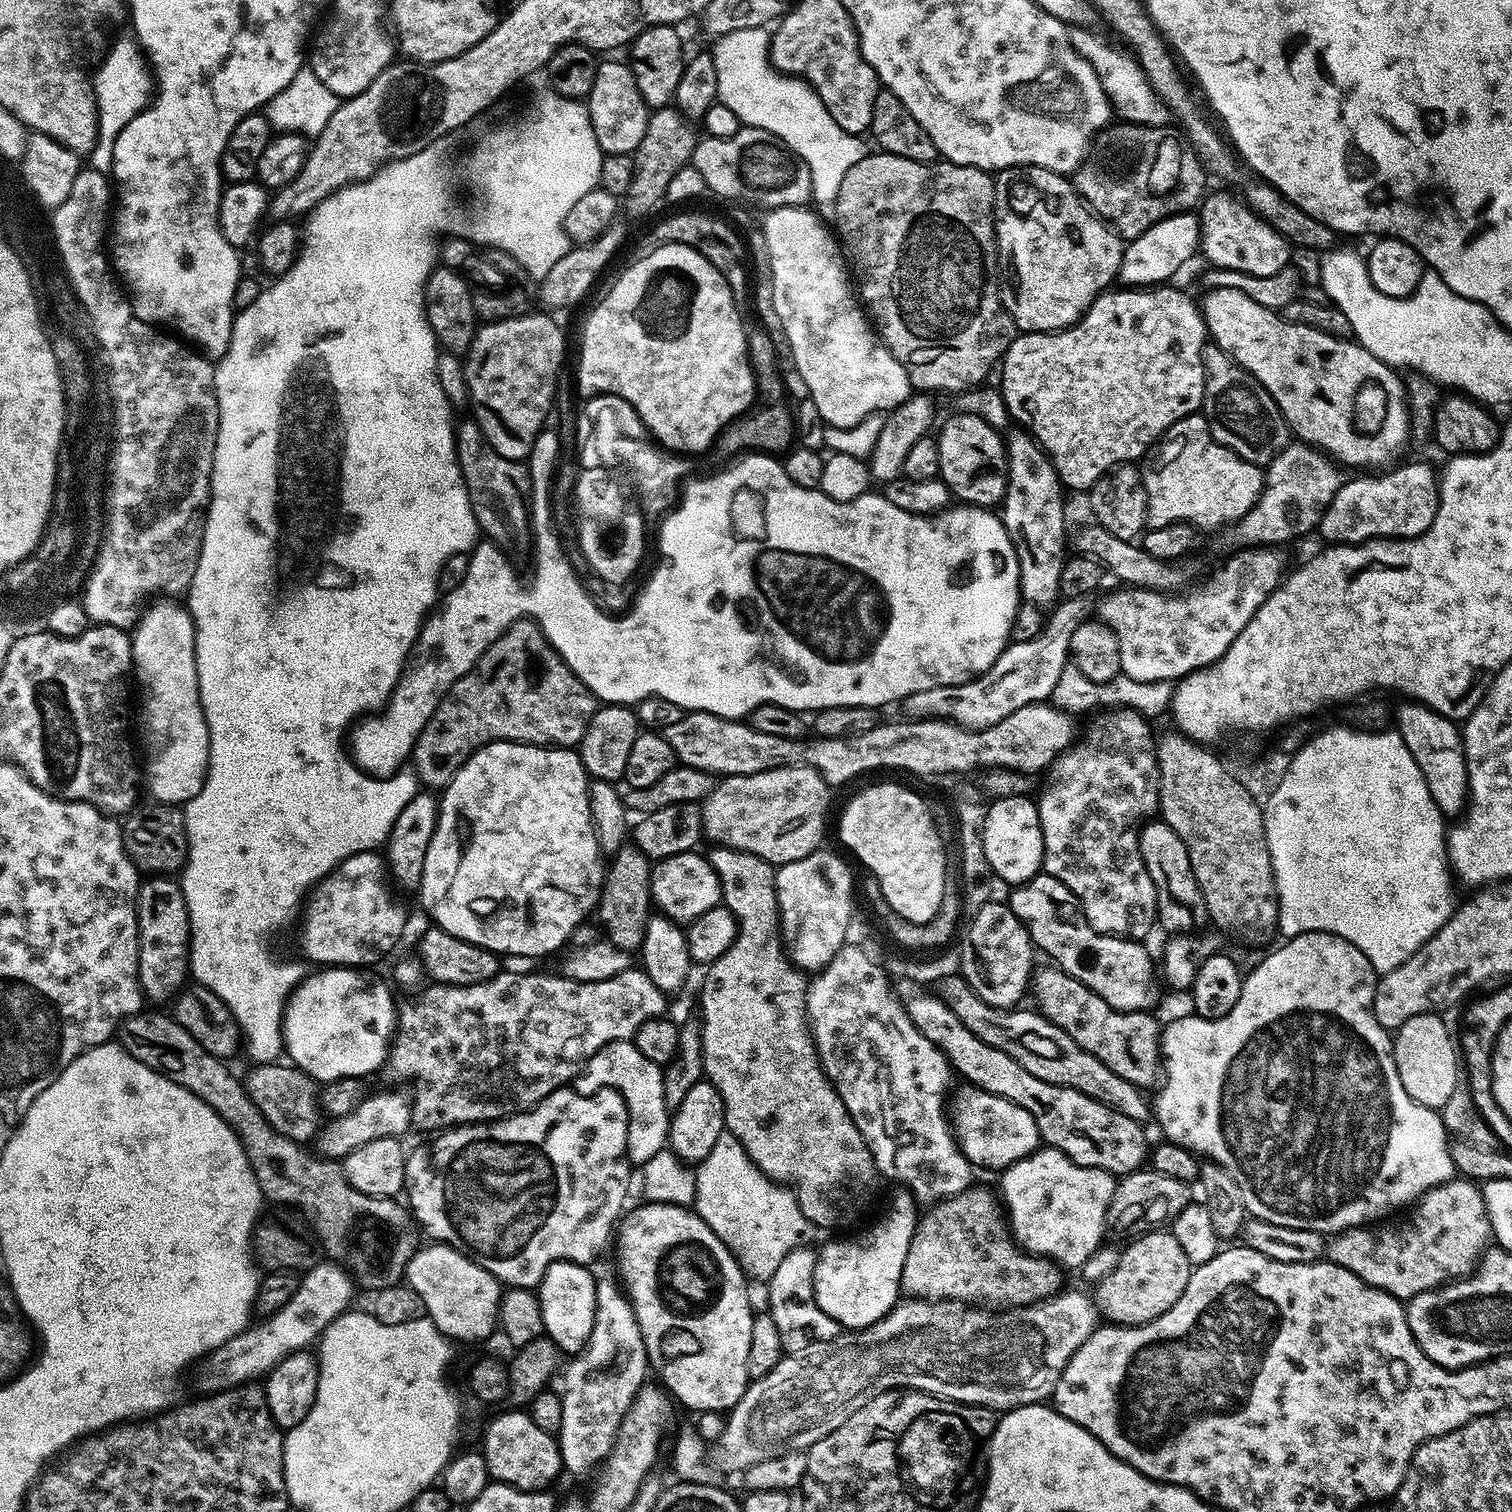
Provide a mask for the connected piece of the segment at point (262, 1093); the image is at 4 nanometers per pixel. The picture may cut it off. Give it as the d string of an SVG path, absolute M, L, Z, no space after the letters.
M273 1062L271 1064L260 1064L250 1068L248 1076L245 1075L244 1085L247 1094L256 1106L259 1107L263 1117L277 1135L286 1136L299 1144L306 1144L313 1141L322 1126L322 1109L319 1105L318 1084L312 1076L307 1075L300 1068L292 1064Z

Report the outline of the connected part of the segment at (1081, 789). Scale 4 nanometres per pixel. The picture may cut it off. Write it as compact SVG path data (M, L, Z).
M1117 707L1115 710L1104 710L1093 715L1092 725L1084 736L1084 744L1073 743L1071 747L1060 753L1050 765L1052 777L1044 788L1044 793L1036 800L1036 809L1042 822L1042 838L1044 839L1044 866L1043 871L1047 875L1058 878L1073 894L1080 899L1080 907L1084 909L1084 916L1088 925L1096 932L1102 932L1105 936L1123 936L1130 940L1143 941L1144 935L1151 930L1152 924L1157 923L1156 919L1156 887L1150 882L1150 874L1144 868L1142 854L1140 853L1140 842L1138 833L1142 825L1153 819L1160 810L1160 771L1156 761L1157 737L1152 736L1152 728L1145 715L1134 711L1132 708Z

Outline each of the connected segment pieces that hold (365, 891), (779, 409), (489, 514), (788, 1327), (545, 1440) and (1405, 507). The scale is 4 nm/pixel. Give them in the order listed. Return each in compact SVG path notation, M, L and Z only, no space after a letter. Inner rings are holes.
M379 851L359 852L343 860L327 878L312 889L303 905L302 919L299 921L300 948L305 956L303 959L313 960L316 966L364 968L376 966L372 964L378 963L383 956L390 955L408 924L408 912L402 901L388 896L388 884L390 885L390 869Z
M757 363L754 375L757 381L752 407L744 415L729 422L716 438L714 453L716 452L720 460L731 461L741 454L780 454L793 443L794 412L791 407L787 408L784 405L786 391L784 382L778 375L778 369L776 370L772 364Z
M468 418L455 425L456 457L464 475L466 498L480 523L483 535L505 550L527 549L530 544L530 497L532 474L527 463L502 458L498 450L488 444L475 419Z
M801 1246L790 1250L782 1262L778 1262L778 1270L766 1282L768 1288L768 1304L766 1311L774 1318L774 1326L778 1326L778 1338L782 1338L785 1353L801 1352L818 1342L830 1342L839 1336L842 1329L830 1314L826 1314L814 1298L814 1266L817 1253Z
M512 1410L496 1416L484 1432L482 1451L486 1458L489 1477L511 1488L520 1488L523 1492L541 1491L551 1482L552 1476L561 1475L560 1445L554 1442L553 1433L538 1430L529 1420L527 1411Z
M1404 464L1385 476L1360 476L1357 480L1345 479L1343 486L1324 509L1318 525L1318 533L1329 545L1363 544L1366 540L1381 538L1411 538L1421 536L1434 522L1434 514L1440 505L1440 486L1437 469L1428 464Z

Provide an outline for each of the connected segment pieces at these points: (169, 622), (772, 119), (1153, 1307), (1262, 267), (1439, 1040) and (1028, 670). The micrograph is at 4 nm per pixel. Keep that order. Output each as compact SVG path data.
M156 598L141 611L130 636L132 642L132 662L135 679L140 679L148 697L144 700L144 752L142 756L148 765L142 768L142 784L158 804L183 806L202 790L208 773L208 751L210 738L204 711L200 705L196 669L196 627L187 607L172 598Z
M767 27L734 30L725 36L715 37L713 44L716 45L711 45L710 51L714 58L714 66L718 70L719 103L730 106L730 110L738 114L741 125L766 130L799 160L806 162L812 183L811 203L817 209L831 209L838 198L838 186L842 186L842 178L846 178L846 170L850 170L854 162L858 162L866 155L866 147L864 148L860 136L842 130L842 126L838 126L838 122L830 118L830 110L826 110L822 98L818 98L816 91L806 81L798 76L785 76L777 68L772 67L772 61L768 58L769 43L770 32Z
M1148 1230L1137 1235L1133 1239L1137 1240L1121 1251L1118 1266L1095 1285L1094 1303L1097 1313L1108 1319L1105 1321L1116 1326L1145 1324L1166 1314L1166 1310L1182 1298L1182 1290L1186 1290L1186 1282L1190 1282L1194 1265L1186 1258L1182 1246L1178 1246L1178 1238L1174 1238L1171 1231L1160 1231Z
M1220 190L1205 195L1202 203L1198 208L1200 217L1200 246L1199 251L1204 252L1204 256L1209 260L1212 268L1229 268L1232 272L1245 272L1251 276L1269 276L1276 274L1278 270L1289 267L1293 249L1290 247L1288 240L1282 234L1278 234L1267 222L1258 214L1254 214L1252 209L1244 203L1243 199L1236 200L1231 191Z
M1430 1012L1418 1014L1414 1018L1402 1022L1402 1026L1395 1029L1392 1036L1394 1066L1398 1066L1398 1078L1402 1078L1402 1087L1406 1090L1406 1094L1410 1094L1410 1098L1414 1098L1414 1102L1437 1110L1446 1106L1450 1094L1454 1094L1454 1086L1462 1079L1462 1056L1458 1051L1457 1041L1455 1039L1452 1041L1451 1030L1444 1025L1444 1018L1443 1015Z
M1092 591L1076 598L1061 599L1045 617L1044 628L1029 642L1009 643L990 670L966 683L935 687L905 697L902 706L905 706L906 714L912 718L942 719L978 730L998 724L1018 708L1047 701L1068 664L1071 651L1069 642L1078 620L1085 619L1088 610L1093 611L1097 604L1097 593Z

